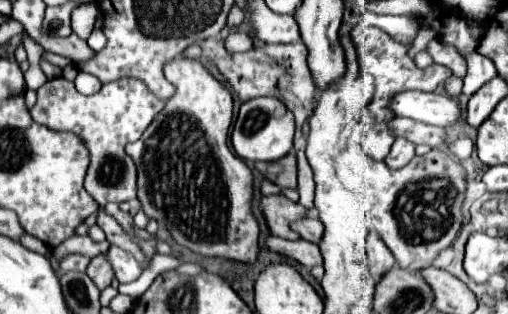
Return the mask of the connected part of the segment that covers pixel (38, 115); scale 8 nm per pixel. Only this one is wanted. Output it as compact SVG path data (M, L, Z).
M58 76L48 80L36 90L36 104L30 108L34 122L52 128L78 134L90 150L90 168L86 174L86 192L104 208L108 202L126 202L136 198L136 166L124 152L128 142L134 142L150 126L156 112L164 102L148 94L144 82L136 78L122 78L108 82L100 92L84 96L76 90L74 82Z

